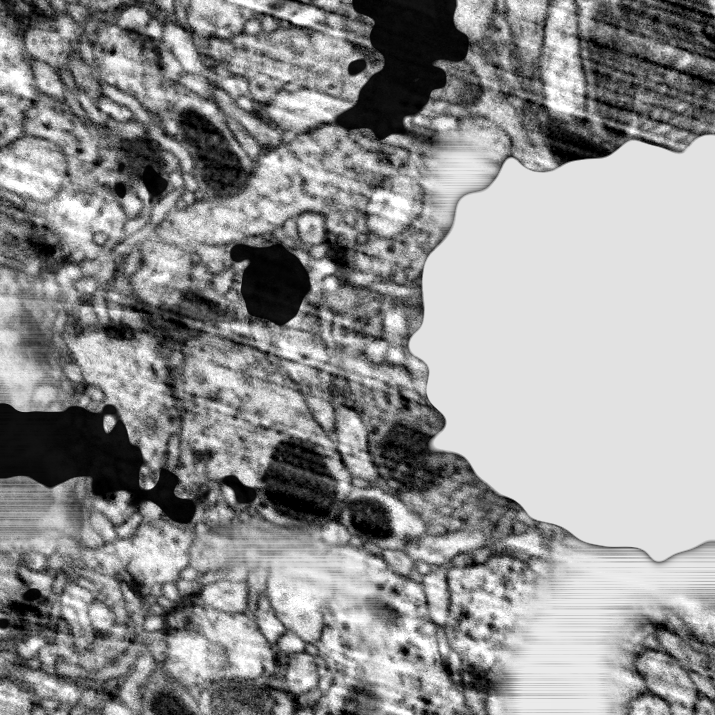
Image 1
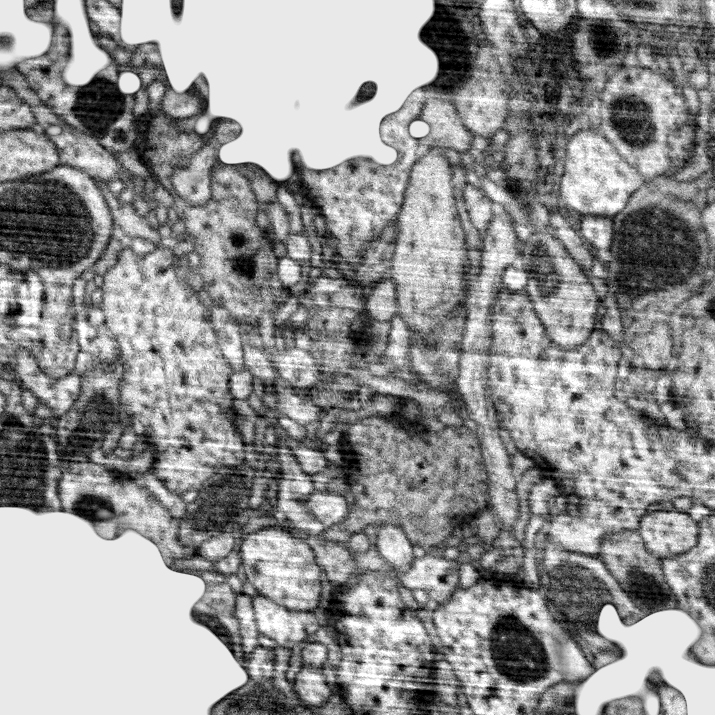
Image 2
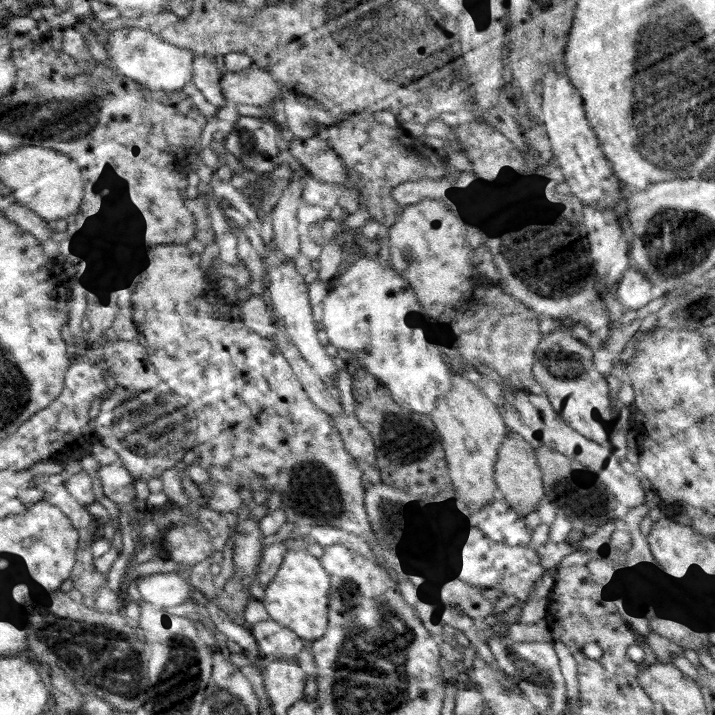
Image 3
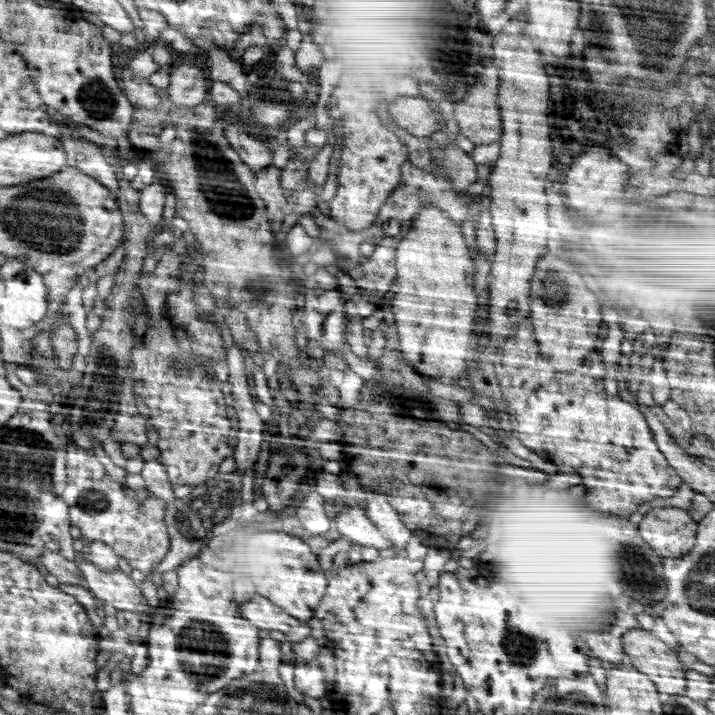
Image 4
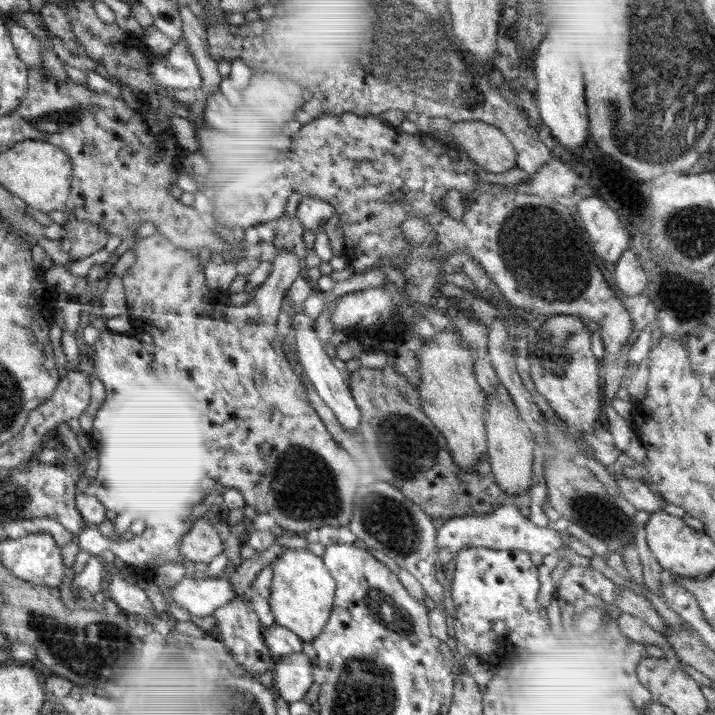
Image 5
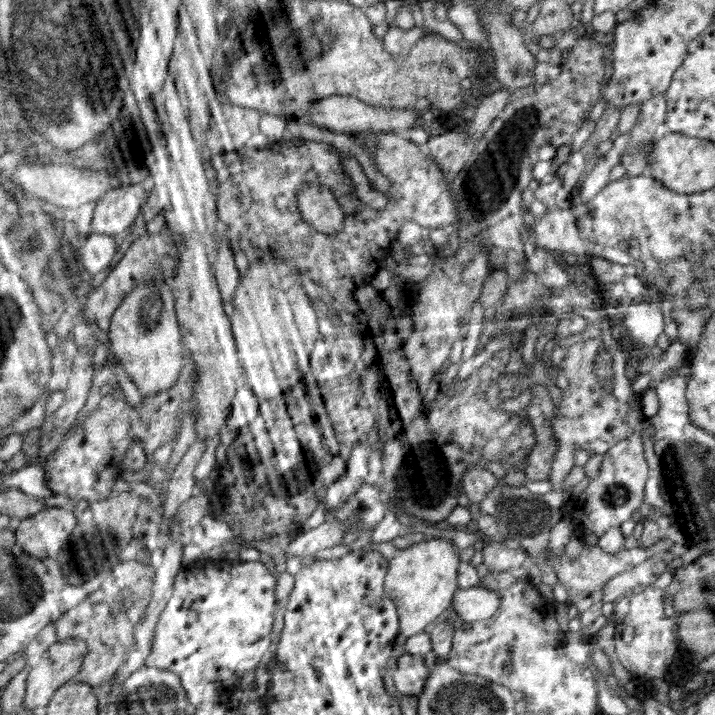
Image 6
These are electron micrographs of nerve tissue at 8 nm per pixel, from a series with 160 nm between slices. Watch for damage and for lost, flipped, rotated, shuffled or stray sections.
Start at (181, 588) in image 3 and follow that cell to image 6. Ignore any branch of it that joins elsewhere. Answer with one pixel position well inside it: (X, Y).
(476, 604)

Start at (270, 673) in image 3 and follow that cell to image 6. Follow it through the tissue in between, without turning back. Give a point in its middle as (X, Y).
(410, 673)

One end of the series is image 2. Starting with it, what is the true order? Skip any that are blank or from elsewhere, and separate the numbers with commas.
2, 4, 6, 1, 5, 3

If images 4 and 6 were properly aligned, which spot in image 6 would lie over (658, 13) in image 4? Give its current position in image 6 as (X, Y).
(56, 13)

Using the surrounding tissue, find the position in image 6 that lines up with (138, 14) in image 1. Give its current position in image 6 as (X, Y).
(576, 14)

